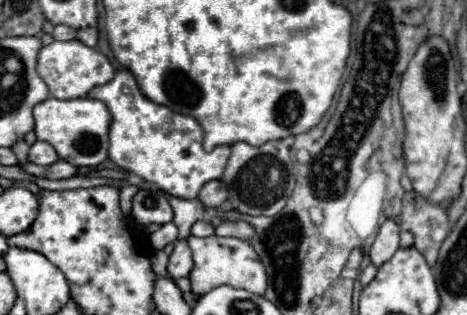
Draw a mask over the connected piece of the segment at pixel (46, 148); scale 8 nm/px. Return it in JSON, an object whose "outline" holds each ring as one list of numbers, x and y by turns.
{"outline":[[36,141,28,151,28,161,36,165,52,165,54,161,58,161,58,153,50,143]]}

